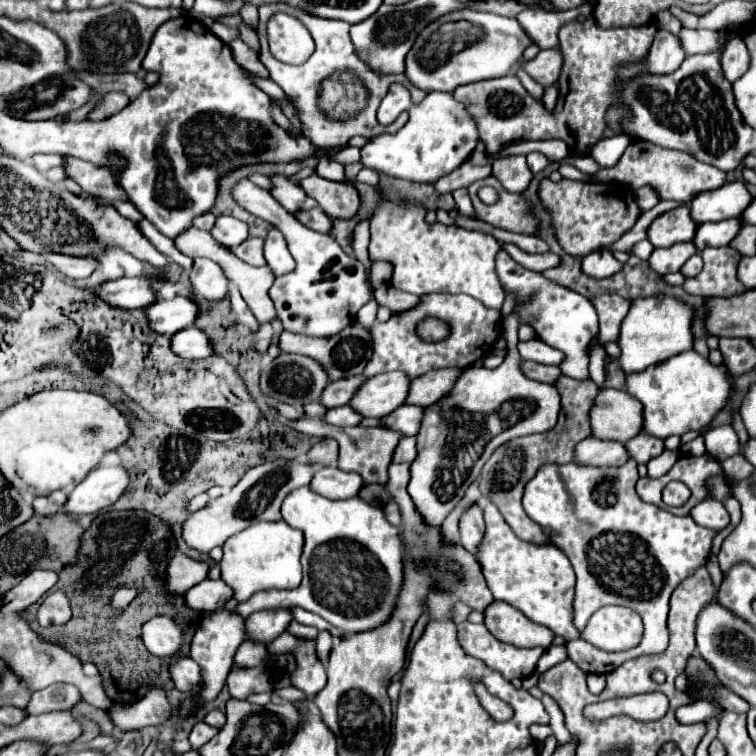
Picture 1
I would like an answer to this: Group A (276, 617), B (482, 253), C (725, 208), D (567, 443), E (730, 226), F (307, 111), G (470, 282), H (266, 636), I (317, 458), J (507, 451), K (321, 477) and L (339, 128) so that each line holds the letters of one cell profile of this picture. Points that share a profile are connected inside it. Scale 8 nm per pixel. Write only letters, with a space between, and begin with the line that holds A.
A H
B G
C
D J
E
F L
I
K

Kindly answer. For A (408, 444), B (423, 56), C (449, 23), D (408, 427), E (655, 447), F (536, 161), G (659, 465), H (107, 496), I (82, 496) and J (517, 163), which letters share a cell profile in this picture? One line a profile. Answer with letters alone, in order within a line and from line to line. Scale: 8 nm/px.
A
B C
D
E
F
G
H I
J

